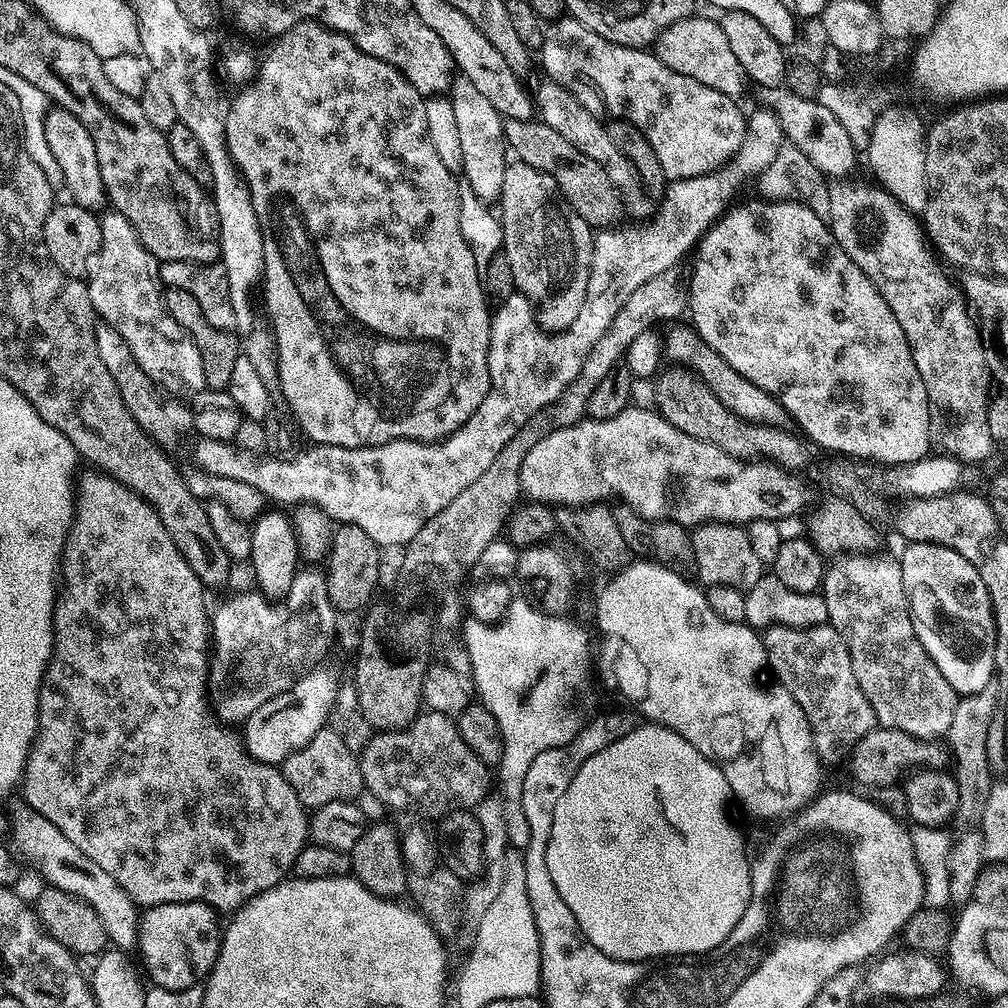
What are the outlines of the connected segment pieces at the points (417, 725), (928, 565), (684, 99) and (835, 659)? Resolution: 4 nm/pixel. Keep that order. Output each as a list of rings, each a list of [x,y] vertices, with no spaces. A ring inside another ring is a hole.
[[[425,711],[417,715],[416,720],[408,728],[401,730],[380,730],[368,740],[364,753],[359,753],[360,769],[365,789],[373,792],[384,804],[392,804],[396,800],[396,787],[400,787],[414,803],[428,812],[443,813],[453,806],[477,806],[489,799],[488,787],[493,787],[494,780],[488,777],[489,765],[483,764],[462,742],[462,734],[456,728],[455,719],[441,712]]]
[[[908,544],[905,549],[904,553],[899,553],[898,559],[900,569],[902,570],[902,582],[904,583],[906,598],[908,599],[910,618],[914,622],[914,634],[918,634],[918,642],[922,642],[922,646],[926,650],[926,654],[930,654],[934,666],[938,666],[938,670],[942,670],[942,678],[946,678],[946,682],[950,682],[950,686],[957,694],[969,696],[975,692],[981,692],[987,684],[993,683],[996,671],[996,616],[992,613],[990,594],[988,593],[986,582],[982,582],[982,574],[978,574],[978,570],[974,570],[974,566],[970,566],[970,562],[966,558],[962,558],[962,554],[958,554],[955,550],[946,546],[938,546],[937,544]]]
[[[560,18],[547,25],[544,45],[538,50],[538,56],[548,75],[545,77],[551,83],[561,84],[570,90],[570,94],[574,94],[586,110],[601,118],[628,120],[638,126],[638,130],[646,134],[650,146],[654,146],[654,154],[658,154],[658,162],[669,181],[715,172],[732,159],[738,146],[742,146],[746,116],[740,113],[741,105],[718,90],[710,90],[710,86],[702,86],[702,82],[694,82],[694,78],[686,78],[686,74],[674,74],[674,70],[670,70],[670,66],[666,66],[651,51],[618,46],[594,34],[594,30],[582,26],[582,22]]]
[[[831,624],[813,628],[786,628],[777,625],[763,633],[768,667],[775,679],[802,706],[814,738],[816,753],[825,765],[845,763],[852,747],[873,728],[876,715],[854,678],[850,650]]]

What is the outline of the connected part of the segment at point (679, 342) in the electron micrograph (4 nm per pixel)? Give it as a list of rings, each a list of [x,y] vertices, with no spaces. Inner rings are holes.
[[[680,326],[669,327],[672,329],[669,330],[668,337],[664,336],[662,340],[663,355],[667,359],[669,356],[672,359],[669,361],[673,365],[696,373],[700,377],[700,381],[708,387],[710,394],[714,394],[714,398],[718,398],[718,402],[722,402],[722,406],[726,406],[726,410],[738,414],[738,418],[749,420],[755,424],[769,424],[775,428],[783,428],[789,423],[788,411],[776,401],[776,398],[766,390],[754,386],[754,382],[742,378],[742,374],[738,374],[738,370],[734,370],[734,366],[730,366],[730,362],[726,362],[726,358],[718,355],[696,333],[695,328],[691,326],[676,327]]]

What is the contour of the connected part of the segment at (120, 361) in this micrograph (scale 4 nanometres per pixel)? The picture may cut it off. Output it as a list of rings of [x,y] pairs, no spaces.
[[[100,322],[96,325],[96,341],[98,342],[98,356],[106,370],[110,370],[110,378],[114,378],[114,386],[118,386],[118,394],[122,394],[122,402],[126,402],[126,410],[138,422],[138,426],[150,437],[155,444],[165,450],[172,450],[175,444],[180,444],[187,438],[188,432],[193,431],[192,409],[187,403],[179,404],[179,399],[169,398],[158,387],[156,381],[151,380],[138,366],[134,354],[130,354],[130,346],[126,346],[126,338],[118,334],[110,325]]]

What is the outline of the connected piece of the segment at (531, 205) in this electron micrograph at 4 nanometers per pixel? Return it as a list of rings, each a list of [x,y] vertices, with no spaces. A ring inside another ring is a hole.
[[[519,162],[509,163],[506,178],[502,178],[502,194],[498,201],[498,219],[503,225],[502,251],[510,262],[514,274],[516,292],[526,297],[536,313],[536,320],[546,332],[564,332],[578,318],[582,302],[586,298],[586,286],[592,269],[592,241],[594,229],[564,200],[554,178],[534,166]]]

